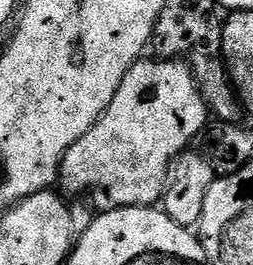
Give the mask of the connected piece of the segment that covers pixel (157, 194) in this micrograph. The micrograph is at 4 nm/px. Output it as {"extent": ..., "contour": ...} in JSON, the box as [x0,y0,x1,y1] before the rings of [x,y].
{"extent":[58,60,208,211],"contour":[[[139,60],[124,76],[112,104],[102,113],[101,120],[68,152],[58,174],[60,190],[66,196],[87,194],[89,205],[95,211],[123,210],[133,206],[157,207],[166,193],[166,183],[176,160],[187,153],[186,145],[205,131],[208,126],[208,111],[202,94],[194,79],[194,72],[182,60]]]}

